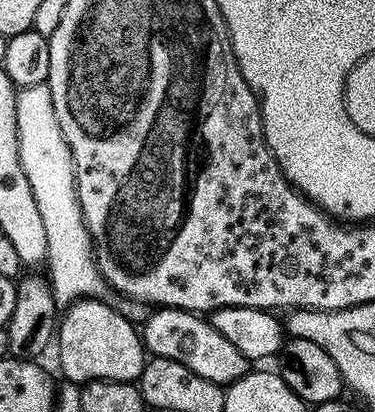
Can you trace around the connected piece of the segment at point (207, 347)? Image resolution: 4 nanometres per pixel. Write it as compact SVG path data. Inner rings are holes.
M159 307L152 312L140 332L145 349L153 356L177 360L186 365L195 375L221 386L232 385L249 373L250 362L238 348L228 342L220 331L216 331L211 321L189 310Z

